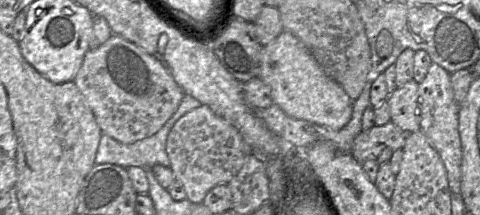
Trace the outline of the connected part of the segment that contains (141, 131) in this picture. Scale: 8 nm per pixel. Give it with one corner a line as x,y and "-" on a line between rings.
112,35
97,49
87,51
73,82
85,98
102,134
122,144
132,144
157,133
175,113
185,95
160,61
117,35

